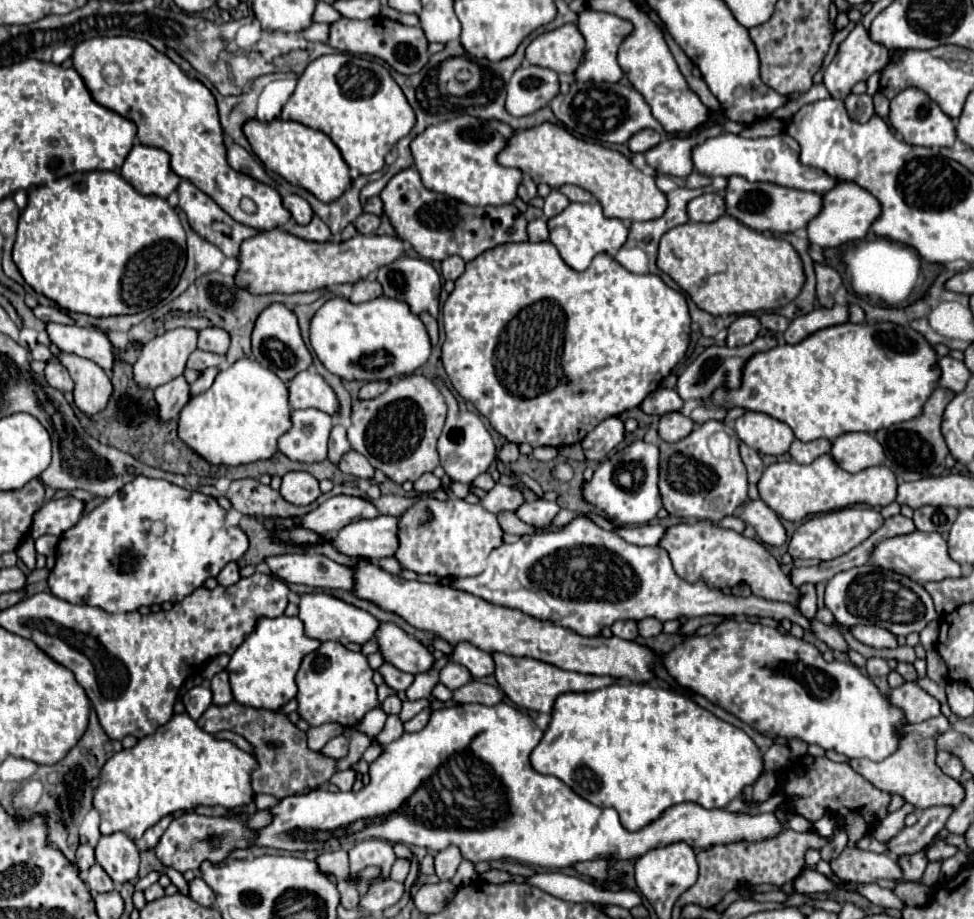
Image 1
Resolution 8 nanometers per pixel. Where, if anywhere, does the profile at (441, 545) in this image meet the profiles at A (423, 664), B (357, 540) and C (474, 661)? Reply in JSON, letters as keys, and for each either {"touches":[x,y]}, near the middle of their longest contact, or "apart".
{"A":"apart","B":{"touches":[396,537]},"C":"apart"}

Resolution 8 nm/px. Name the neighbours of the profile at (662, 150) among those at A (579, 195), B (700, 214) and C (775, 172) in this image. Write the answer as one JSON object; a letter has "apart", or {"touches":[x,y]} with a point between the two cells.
{"A":"apart","B":"apart","C":{"touches":[701,142]}}

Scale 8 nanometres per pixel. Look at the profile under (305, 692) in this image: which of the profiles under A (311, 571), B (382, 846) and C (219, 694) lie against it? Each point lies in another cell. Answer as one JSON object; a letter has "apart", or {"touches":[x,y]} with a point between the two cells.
{"A":"apart","B":"apart","C":"apart"}

